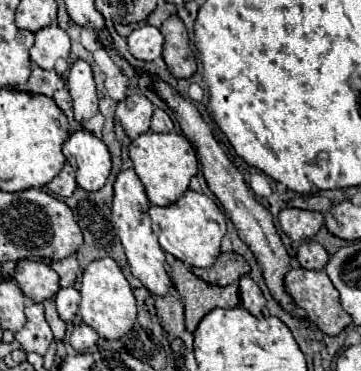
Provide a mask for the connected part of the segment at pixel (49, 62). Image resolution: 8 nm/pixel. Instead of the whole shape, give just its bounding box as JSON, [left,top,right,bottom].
[29,23,71,69]

